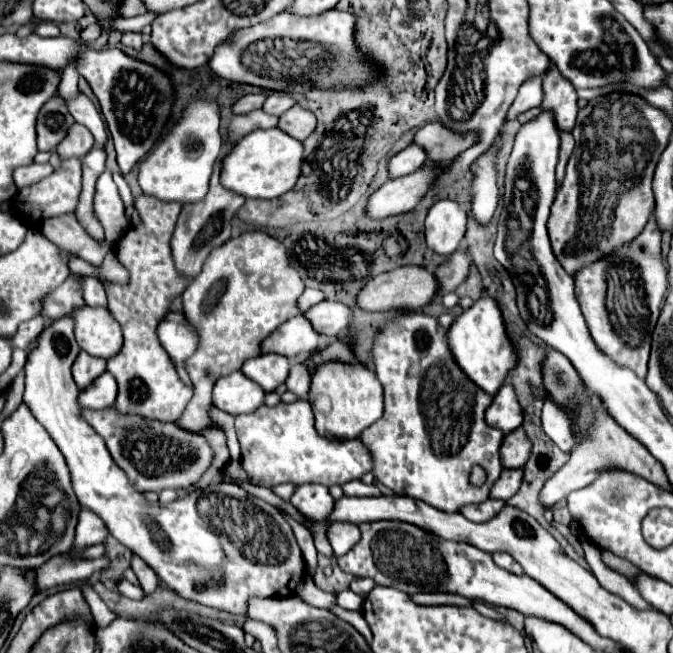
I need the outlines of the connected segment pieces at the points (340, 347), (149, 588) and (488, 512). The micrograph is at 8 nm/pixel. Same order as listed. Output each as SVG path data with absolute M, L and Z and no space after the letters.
M333 340L329 344L329 348L325 348L321 352L321 358L323 362L329 362L329 360L339 360L339 362L355 362L355 354L353 350L349 348L347 340Z
M133 556L133 572L137 574L137 578L139 578L139 582L141 582L141 588L143 588L143 592L149 596L151 592L155 592L155 588L157 588L157 584L159 584L159 578L157 578L157 574L139 558L139 556Z
M487 498L481 504L467 504L465 508L461 508L461 514L465 518L469 518L471 522L485 522L491 520L493 516L497 516L497 512L501 510L503 502L497 498Z

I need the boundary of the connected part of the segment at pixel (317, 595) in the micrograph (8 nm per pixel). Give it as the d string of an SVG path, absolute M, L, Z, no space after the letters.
M309 576L297 586L295 594L301 596L305 602L309 602L309 604L313 604L313 606L319 606L319 608L329 608L331 604L335 604L333 594L327 594L327 592L323 592L323 590L319 590Z

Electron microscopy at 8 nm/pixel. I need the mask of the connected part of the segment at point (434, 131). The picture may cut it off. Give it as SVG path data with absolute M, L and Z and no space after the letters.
M431 122L415 134L417 146L425 148L431 160L453 160L469 146L477 144L477 132L453 132L441 122Z

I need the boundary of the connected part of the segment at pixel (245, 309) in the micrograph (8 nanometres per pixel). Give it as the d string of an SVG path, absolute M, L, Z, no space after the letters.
M243 232L209 254L201 274L191 280L181 296L185 316L199 332L199 348L187 362L194 395L181 420L177 420L181 428L219 428L207 414L213 406L213 384L221 376L241 370L245 360L261 356L261 340L275 332L285 320L299 314L297 298L303 290L305 286L297 270L287 260L285 246L267 232Z

